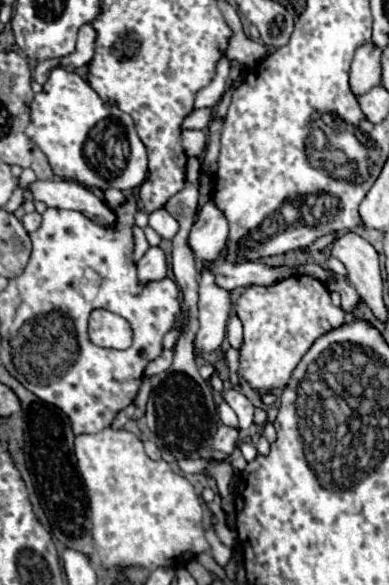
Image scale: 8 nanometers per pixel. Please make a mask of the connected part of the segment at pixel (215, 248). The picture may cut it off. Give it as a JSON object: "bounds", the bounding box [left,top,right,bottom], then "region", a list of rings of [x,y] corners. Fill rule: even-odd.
{"bounds":[189,200,227,260],"region":[[[209,200],[189,232],[189,248],[197,260],[215,260],[227,248],[227,220]]]}

